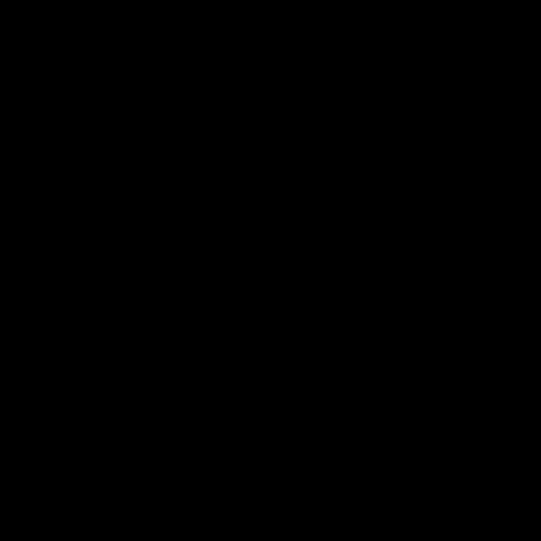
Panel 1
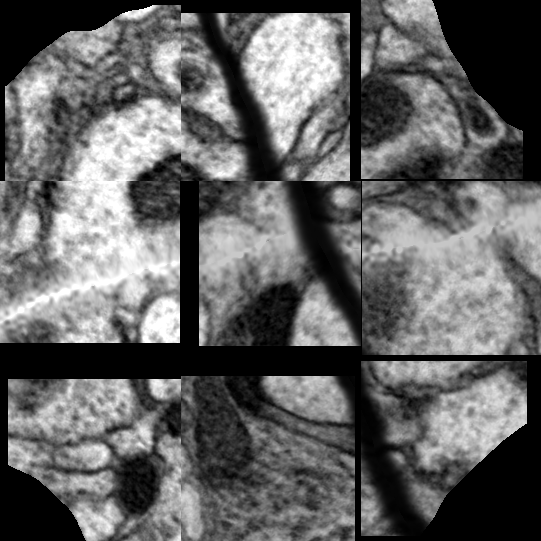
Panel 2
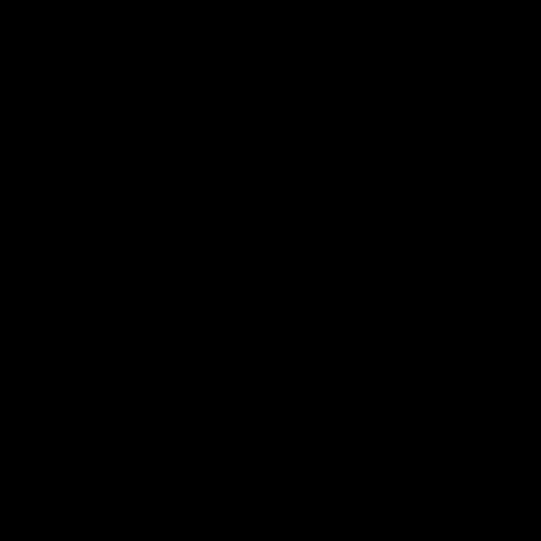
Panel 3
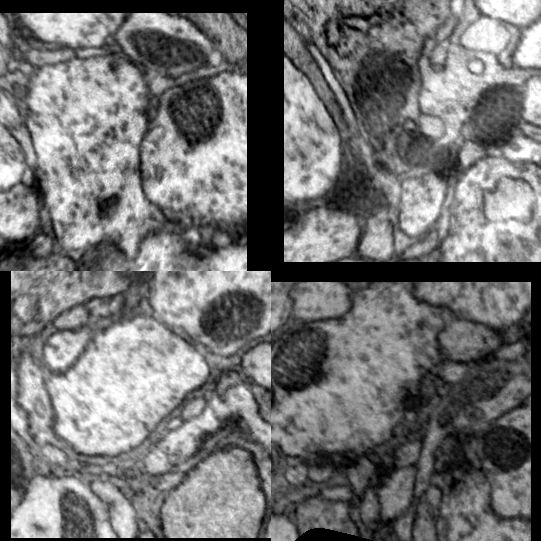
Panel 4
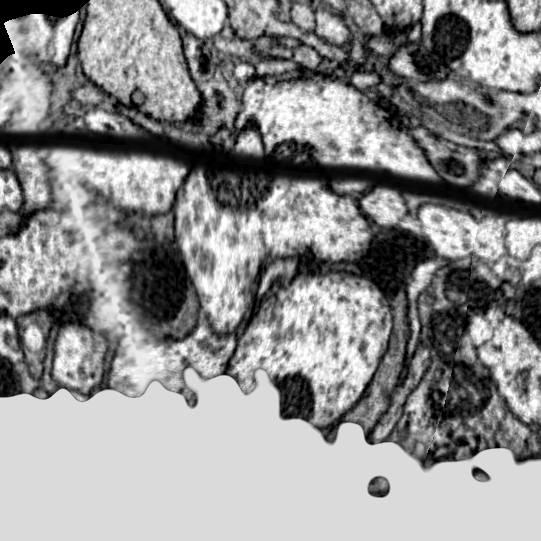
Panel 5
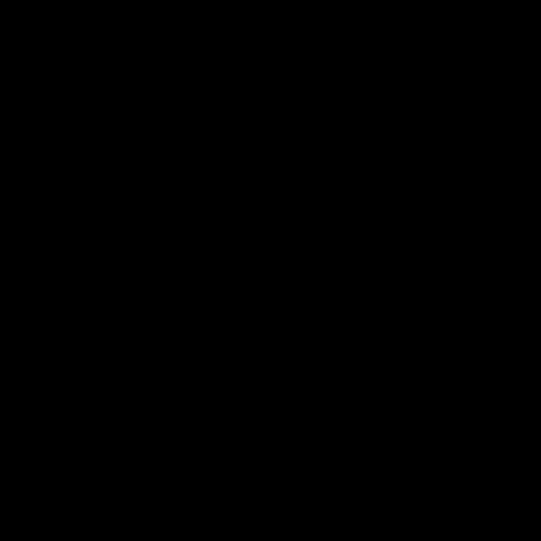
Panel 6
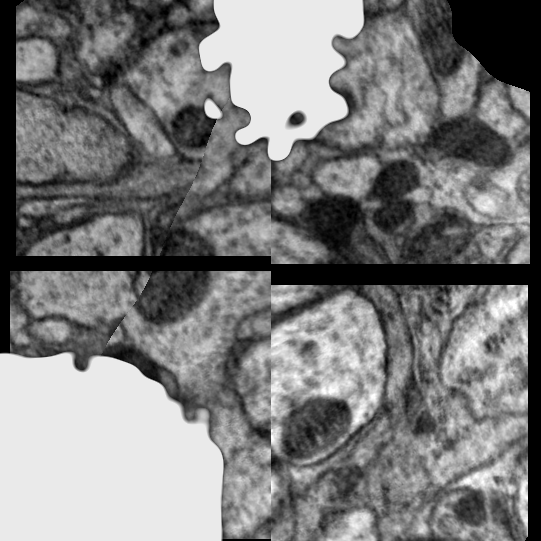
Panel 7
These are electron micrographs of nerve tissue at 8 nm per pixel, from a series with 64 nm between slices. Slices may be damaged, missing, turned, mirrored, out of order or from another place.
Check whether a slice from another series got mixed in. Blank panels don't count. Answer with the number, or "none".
none

